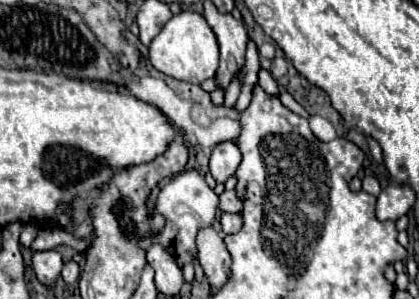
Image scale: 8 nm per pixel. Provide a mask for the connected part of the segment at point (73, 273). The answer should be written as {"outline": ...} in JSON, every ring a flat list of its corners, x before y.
{"outline":[[69,261,63,265,63,273,61,277,65,279,65,283,75,283,79,279,79,265,75,261]]}

